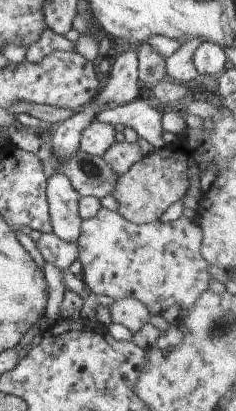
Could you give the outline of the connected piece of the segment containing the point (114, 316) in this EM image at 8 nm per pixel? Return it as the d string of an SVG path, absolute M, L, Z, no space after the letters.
M116 299L109 307L112 323L123 325L132 334L136 333L143 325L149 323L149 311L136 299Z

